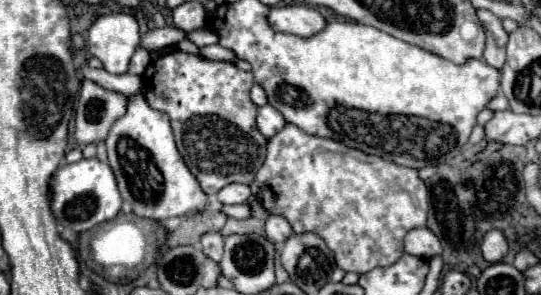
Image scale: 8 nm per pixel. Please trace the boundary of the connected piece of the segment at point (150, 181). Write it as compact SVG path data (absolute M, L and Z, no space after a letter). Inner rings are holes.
M136 95L128 101L128 111L112 125L106 147L120 195L126 203L130 203L138 217L162 221L202 211L208 205L206 193L176 149L168 115L148 107L144 95Z

